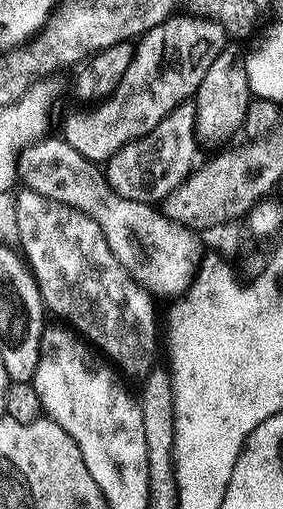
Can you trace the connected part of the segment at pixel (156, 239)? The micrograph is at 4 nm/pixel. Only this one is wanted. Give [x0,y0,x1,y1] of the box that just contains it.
[17,135,203,299]

